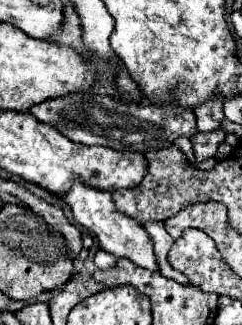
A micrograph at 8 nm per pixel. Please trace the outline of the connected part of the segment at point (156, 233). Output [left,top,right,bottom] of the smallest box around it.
[143,221,189,283]

